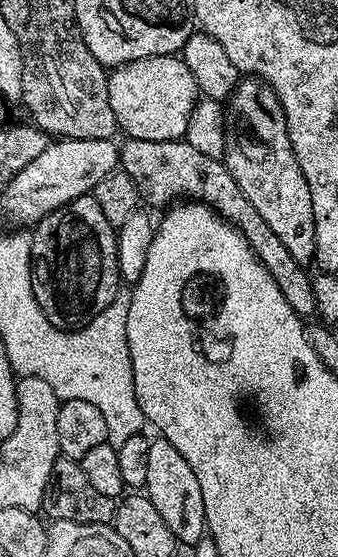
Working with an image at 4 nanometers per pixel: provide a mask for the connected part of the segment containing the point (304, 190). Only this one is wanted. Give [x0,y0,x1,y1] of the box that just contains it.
[224,76,316,266]

